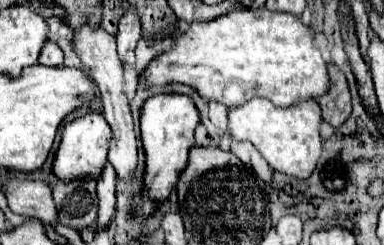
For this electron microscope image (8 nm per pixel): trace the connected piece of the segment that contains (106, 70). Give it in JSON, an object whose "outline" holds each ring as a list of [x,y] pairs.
{"outline":[[[85,25],[73,35],[73,45],[75,45],[75,51],[79,53],[83,65],[89,69],[89,75],[93,77],[95,85],[99,87],[101,103],[105,109],[105,119],[113,131],[111,145],[109,145],[109,161],[115,167],[117,177],[125,183],[131,183],[131,181],[135,181],[135,171],[137,171],[137,139],[135,139],[129,101],[123,93],[123,65],[115,51],[115,37],[105,33],[103,29],[91,29]]]}

